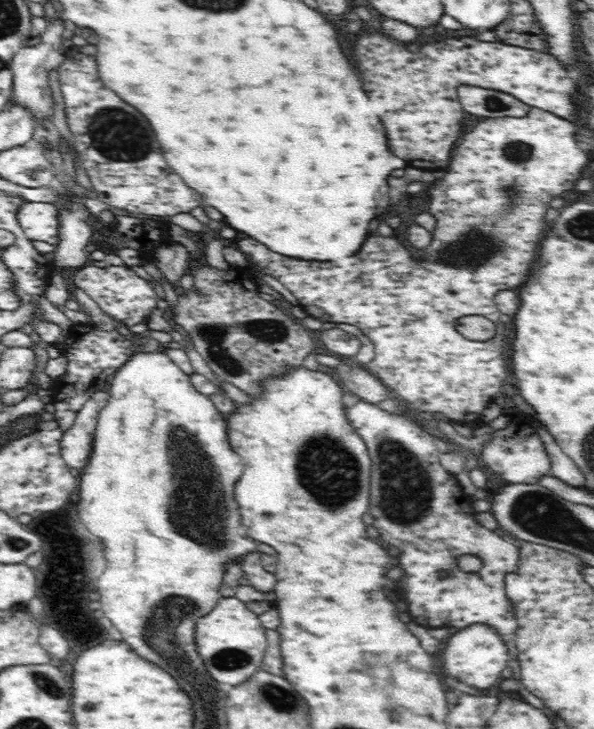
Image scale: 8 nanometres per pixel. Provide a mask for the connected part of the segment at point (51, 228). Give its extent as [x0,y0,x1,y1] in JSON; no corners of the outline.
[16,202,60,244]

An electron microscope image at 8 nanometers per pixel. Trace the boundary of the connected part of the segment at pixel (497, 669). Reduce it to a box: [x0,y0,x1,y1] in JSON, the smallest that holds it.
[442,624,509,692]

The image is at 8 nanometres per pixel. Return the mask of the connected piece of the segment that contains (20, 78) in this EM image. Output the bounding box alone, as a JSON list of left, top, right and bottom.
[8,17,67,122]

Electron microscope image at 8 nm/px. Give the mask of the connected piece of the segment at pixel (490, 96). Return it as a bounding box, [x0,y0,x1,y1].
[458,86,531,118]

